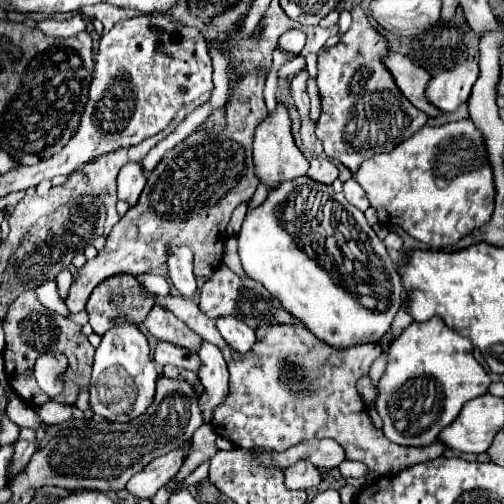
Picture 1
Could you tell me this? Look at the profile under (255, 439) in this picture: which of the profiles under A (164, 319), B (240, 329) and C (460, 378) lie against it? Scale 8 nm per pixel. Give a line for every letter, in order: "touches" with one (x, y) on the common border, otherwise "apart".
A: touches (181, 319)
B: touches (231, 345)
C: touches (404, 445)

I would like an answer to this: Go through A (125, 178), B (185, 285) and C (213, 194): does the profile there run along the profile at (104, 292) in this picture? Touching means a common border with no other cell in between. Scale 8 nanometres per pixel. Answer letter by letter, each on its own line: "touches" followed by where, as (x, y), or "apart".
A: apart
B: apart
C: touches (105, 280)

